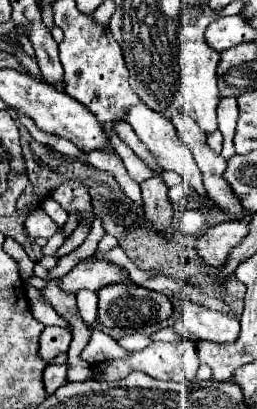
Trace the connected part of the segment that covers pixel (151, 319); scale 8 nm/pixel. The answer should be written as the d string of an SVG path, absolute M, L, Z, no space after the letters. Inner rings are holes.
M117 283L117 285L109 285L103 287L99 293L99 321L105 327L121 327L121 329L141 329L159 321L169 319L171 315L171 301L167 295L157 293L157 291L149 291L145 287L139 285L131 285L131 283Z

